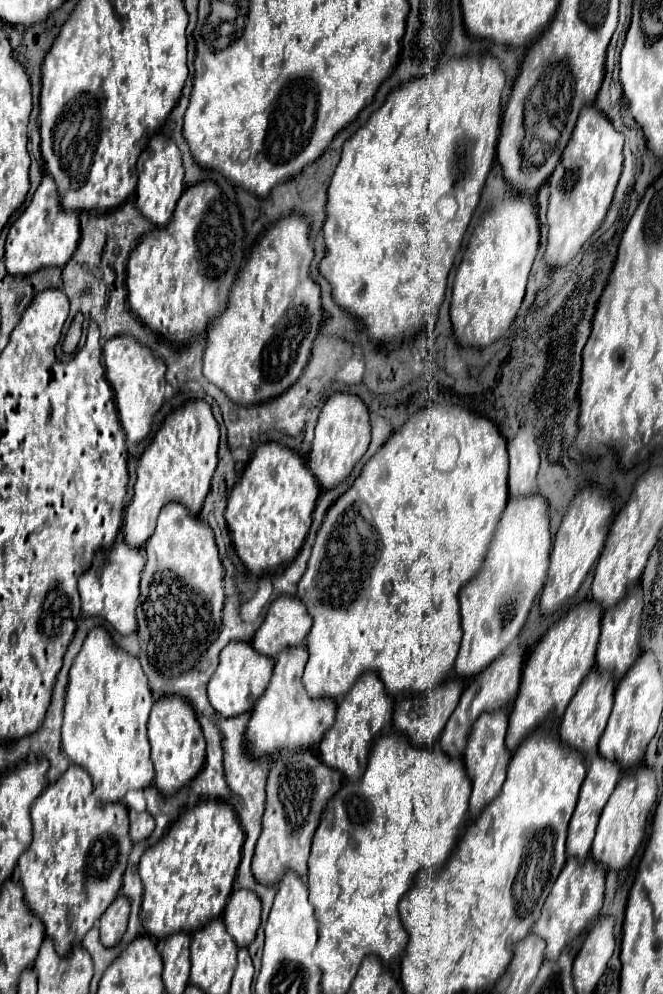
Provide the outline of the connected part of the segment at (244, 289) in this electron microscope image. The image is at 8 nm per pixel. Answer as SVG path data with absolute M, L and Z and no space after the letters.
M299 213L281 217L263 233L263 237L249 253L249 259L245 261L239 277L235 279L235 285L231 287L231 301L227 301L227 309L219 315L219 321L207 329L203 375L213 385L217 385L233 403L245 407L273 399L285 393L307 367L313 341L317 339L323 323L321 289L309 275L309 263L313 257L315 251L309 241L309 219Z

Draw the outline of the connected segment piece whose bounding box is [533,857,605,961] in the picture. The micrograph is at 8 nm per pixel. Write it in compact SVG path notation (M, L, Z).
M569 857L563 873L559 873L551 893L547 895L547 901L543 905L543 913L539 915L539 921L533 925L533 933L547 941L545 957L555 961L563 947L567 947L593 919L597 919L599 909L603 905L603 891L605 891L605 869L591 857L587 861L575 861L575 857Z

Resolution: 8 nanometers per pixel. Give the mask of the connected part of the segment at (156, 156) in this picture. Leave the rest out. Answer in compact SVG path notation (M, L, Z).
M157 133L149 139L149 145L145 147L145 151L139 157L137 163L137 209L143 213L143 217L147 217L149 221L153 221L155 225L167 225L173 217L177 199L181 197L185 183L183 183L183 163L181 163L181 153L175 145L173 139Z

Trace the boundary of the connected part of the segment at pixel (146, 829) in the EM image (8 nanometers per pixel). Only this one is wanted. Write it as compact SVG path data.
M129 809L129 823L131 823L131 839L133 843L137 841L143 841L151 835L153 827L155 827L155 819L149 811L135 811L135 809Z

